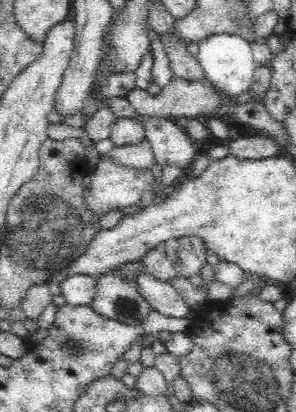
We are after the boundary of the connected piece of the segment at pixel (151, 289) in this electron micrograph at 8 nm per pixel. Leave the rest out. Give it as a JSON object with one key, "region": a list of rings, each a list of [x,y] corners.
{"region":[[[149,273],[138,278],[139,290],[155,311],[164,315],[188,316],[192,310],[171,284],[158,281]]]}

